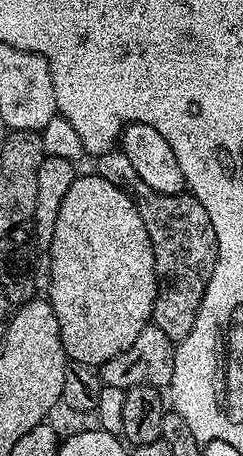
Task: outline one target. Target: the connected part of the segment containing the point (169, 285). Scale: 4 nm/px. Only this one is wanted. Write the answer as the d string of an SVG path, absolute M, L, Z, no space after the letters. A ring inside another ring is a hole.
M120 149L103 152L96 156L95 163L99 175L131 192L139 209L139 217L143 217L143 225L153 242L157 296L152 326L163 329L163 333L167 333L167 337L174 341L185 339L195 325L199 305L217 264L217 238L211 217L207 217L207 209L203 209L203 205L188 193L164 195L151 189L151 185L143 182L135 169L131 169L131 161L125 159L125 152Z

